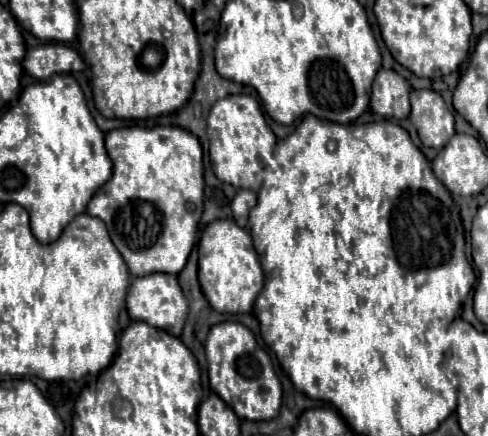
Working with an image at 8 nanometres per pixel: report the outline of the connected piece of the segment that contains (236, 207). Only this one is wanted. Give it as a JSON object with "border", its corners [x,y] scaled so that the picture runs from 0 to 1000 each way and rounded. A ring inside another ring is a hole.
{"border":[[[488,436],[484,454],[475,459],[475,486],[480,486],[480,505],[484,505],[484,514],[492,514],[492,523],[508,518],[508,491],[520,472],[525,472],[525,445],[516,436]]]}

